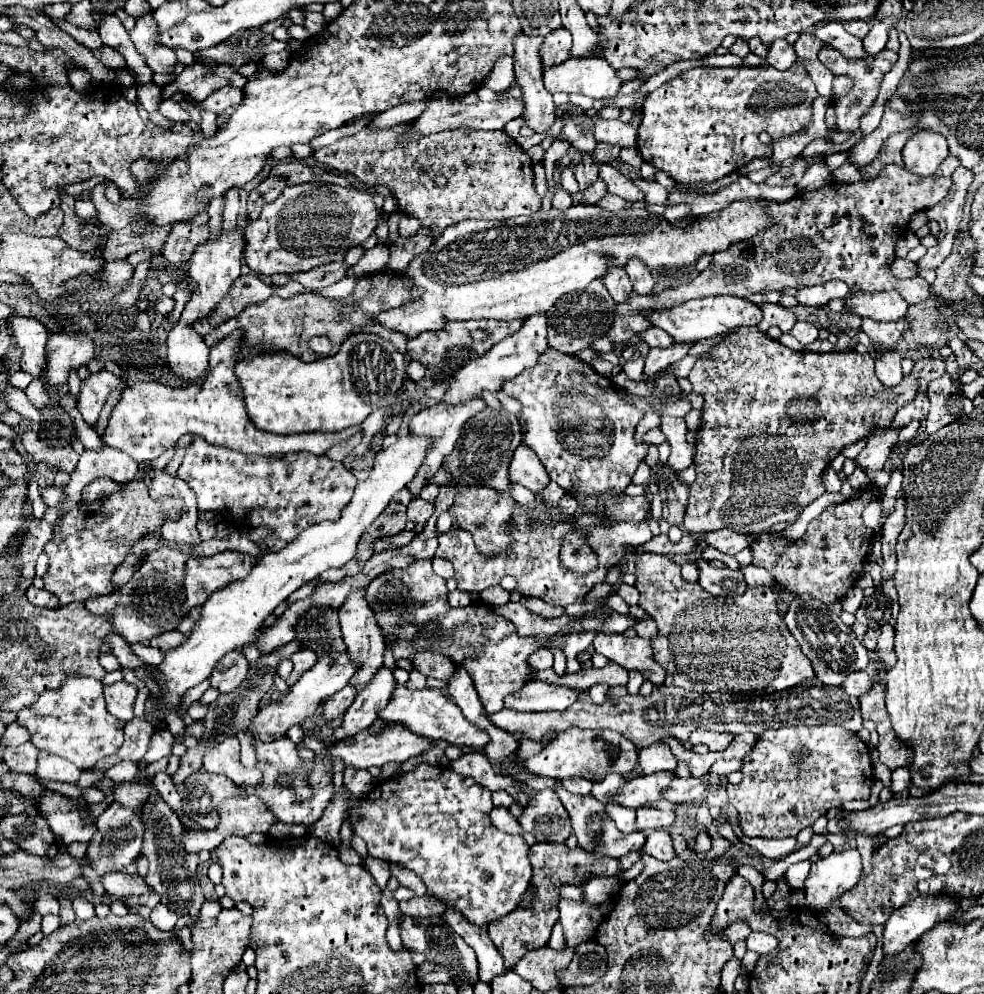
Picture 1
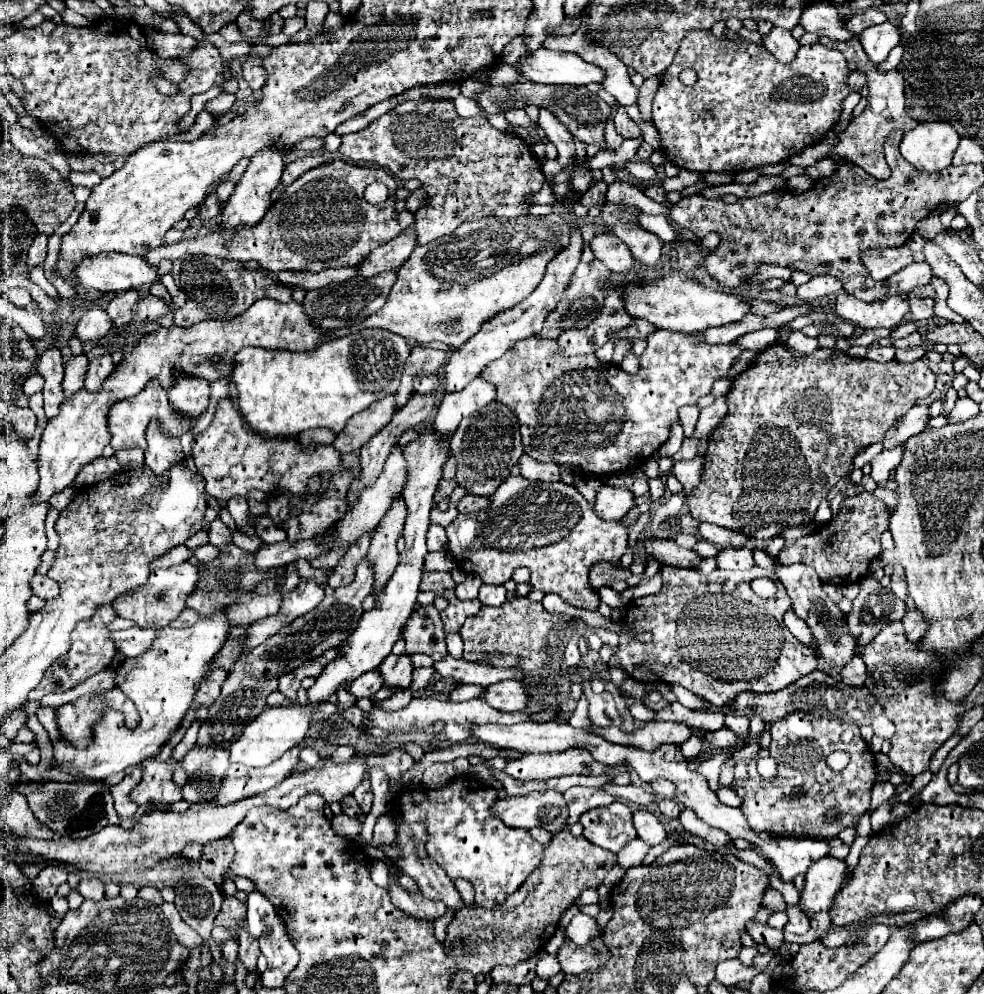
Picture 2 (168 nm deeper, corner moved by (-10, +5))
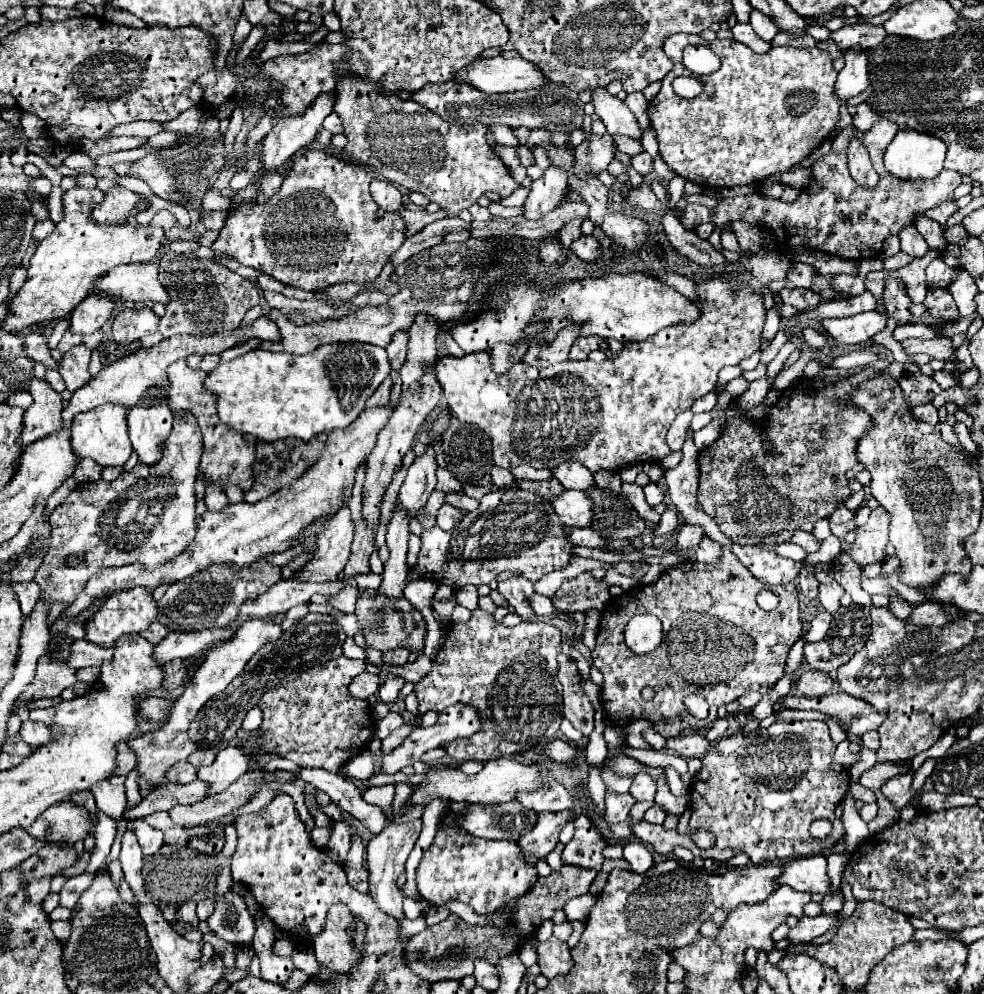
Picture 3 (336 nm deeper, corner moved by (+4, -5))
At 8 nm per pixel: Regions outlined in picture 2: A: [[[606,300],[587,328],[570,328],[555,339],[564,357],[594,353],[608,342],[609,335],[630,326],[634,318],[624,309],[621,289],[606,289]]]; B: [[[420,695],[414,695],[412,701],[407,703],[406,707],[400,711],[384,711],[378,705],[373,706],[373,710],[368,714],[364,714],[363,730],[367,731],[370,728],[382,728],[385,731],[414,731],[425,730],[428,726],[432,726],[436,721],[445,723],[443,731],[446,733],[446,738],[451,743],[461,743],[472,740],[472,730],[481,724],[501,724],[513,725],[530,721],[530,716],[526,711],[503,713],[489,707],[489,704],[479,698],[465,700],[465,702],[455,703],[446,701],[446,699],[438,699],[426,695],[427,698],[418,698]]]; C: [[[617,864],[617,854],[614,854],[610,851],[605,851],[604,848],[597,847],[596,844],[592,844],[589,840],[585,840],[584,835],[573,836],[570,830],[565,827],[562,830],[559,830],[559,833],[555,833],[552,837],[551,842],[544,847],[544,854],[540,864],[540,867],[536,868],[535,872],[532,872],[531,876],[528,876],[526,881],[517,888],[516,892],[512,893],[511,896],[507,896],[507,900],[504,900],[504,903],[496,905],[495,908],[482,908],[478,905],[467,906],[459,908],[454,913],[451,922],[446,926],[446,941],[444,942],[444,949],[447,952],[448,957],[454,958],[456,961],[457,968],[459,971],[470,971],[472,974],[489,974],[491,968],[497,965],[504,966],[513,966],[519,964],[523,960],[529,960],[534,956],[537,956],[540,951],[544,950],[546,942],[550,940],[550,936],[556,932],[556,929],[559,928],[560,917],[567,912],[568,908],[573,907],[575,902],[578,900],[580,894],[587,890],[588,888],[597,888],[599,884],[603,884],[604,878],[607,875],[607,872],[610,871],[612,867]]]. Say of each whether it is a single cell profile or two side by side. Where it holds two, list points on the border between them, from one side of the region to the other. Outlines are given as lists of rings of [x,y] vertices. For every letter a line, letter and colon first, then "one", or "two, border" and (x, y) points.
A: one
B: one
C: one

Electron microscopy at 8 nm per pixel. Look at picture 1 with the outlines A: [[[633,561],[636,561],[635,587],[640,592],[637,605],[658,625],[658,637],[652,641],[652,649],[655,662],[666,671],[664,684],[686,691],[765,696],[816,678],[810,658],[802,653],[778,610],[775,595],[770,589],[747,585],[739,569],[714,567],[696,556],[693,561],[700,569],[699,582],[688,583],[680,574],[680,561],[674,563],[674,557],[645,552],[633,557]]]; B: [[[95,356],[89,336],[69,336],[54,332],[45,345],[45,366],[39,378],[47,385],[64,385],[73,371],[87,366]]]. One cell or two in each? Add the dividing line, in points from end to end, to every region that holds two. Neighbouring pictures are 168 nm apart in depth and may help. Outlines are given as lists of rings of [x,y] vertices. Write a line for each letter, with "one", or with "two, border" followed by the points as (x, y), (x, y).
A: two, border (699, 582), (705, 590), (714, 596), (742, 594), (748, 585)
B: one

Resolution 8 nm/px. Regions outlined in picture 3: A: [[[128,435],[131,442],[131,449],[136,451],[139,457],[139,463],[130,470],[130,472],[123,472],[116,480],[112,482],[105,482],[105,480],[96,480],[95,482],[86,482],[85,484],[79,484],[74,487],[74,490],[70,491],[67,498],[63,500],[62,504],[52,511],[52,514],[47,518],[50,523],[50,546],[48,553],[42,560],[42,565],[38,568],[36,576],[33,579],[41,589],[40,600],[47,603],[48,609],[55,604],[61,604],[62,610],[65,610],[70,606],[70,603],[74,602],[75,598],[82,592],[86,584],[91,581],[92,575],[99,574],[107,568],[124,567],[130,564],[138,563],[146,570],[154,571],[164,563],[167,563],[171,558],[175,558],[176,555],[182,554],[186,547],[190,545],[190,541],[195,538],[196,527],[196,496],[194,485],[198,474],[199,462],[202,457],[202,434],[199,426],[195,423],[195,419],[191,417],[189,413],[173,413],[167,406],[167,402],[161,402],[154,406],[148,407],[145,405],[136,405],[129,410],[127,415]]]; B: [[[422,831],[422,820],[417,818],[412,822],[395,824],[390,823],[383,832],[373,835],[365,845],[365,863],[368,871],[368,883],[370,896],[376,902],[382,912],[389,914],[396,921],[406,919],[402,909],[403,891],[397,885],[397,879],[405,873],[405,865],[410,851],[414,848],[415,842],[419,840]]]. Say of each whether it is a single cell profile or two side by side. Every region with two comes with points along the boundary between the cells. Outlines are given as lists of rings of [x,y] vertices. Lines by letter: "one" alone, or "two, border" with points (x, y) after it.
A: two, border (174, 414), (172, 416), (171, 430), (160, 445), (159, 458), (152, 465), (139, 463)
B: one

